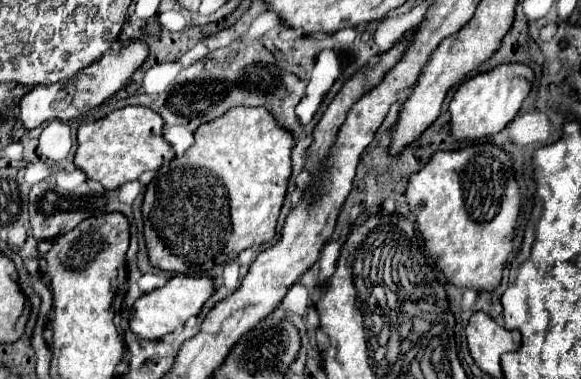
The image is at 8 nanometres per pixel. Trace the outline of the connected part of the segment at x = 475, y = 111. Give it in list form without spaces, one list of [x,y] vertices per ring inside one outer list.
[[[501,63],[491,71],[477,73],[467,79],[455,91],[449,111],[451,111],[451,133],[455,139],[479,139],[491,133],[501,131],[507,123],[511,123],[521,109],[523,99],[529,95],[531,85],[535,81],[535,73],[529,65],[523,63]]]

